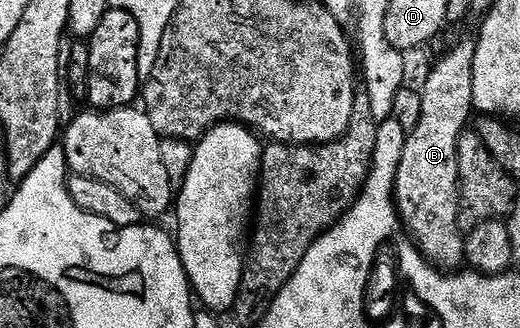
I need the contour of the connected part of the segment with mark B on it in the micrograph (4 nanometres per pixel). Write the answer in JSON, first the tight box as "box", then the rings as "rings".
{"box":[394,40,475,271],"rings":[[[475,40],[460,41],[432,70],[428,73],[424,85],[420,89],[422,95],[422,115],[418,119],[418,127],[408,133],[402,151],[402,159],[398,163],[396,191],[394,200],[396,212],[403,228],[408,228],[411,240],[429,265],[435,265],[441,271],[456,271],[465,264],[465,234],[458,223],[460,214],[460,176],[458,175],[458,139],[469,128],[468,116],[473,116],[472,100],[474,99],[474,51]]]}

